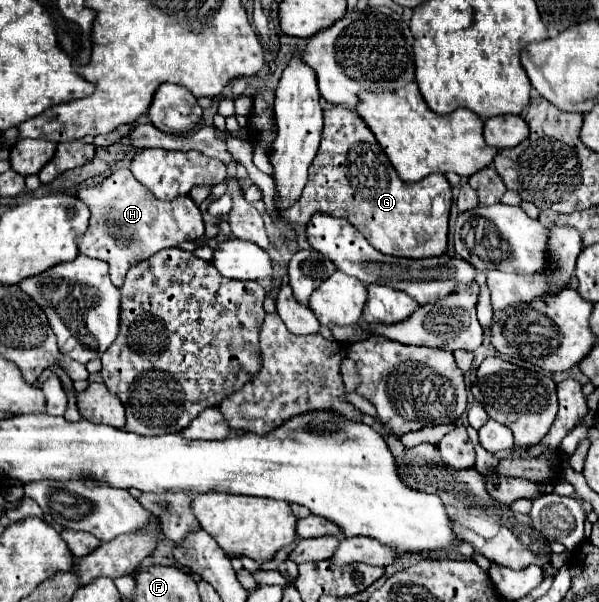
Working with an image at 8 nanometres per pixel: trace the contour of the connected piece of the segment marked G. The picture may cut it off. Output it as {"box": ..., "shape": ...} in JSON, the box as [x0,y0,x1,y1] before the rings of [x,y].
{"box":[279,105,451,257],"shape":[[[333,105],[323,111],[325,127],[319,151],[309,167],[307,185],[299,201],[279,215],[291,229],[307,227],[315,213],[347,219],[375,249],[399,257],[435,257],[447,249],[447,221],[451,187],[443,173],[433,173],[417,183],[399,179],[373,131],[355,109]]]}

